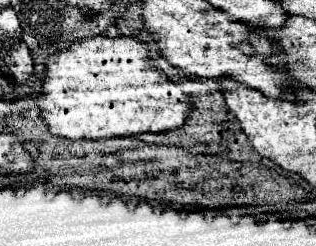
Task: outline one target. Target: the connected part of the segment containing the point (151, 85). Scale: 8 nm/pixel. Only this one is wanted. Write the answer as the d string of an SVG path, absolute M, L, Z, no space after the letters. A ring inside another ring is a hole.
M124 36L82 38L72 42L70 48L48 56L40 96L36 108L48 130L70 140L176 130L184 124L192 106L180 84L172 84L152 66L146 44Z

